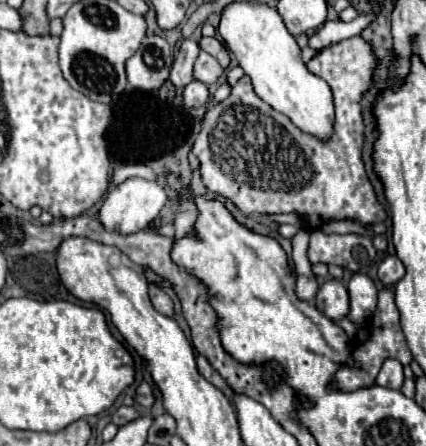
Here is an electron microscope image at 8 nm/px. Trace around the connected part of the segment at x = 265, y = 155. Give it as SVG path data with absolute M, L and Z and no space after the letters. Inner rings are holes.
M352 37L334 45L324 47L316 53L314 59L308 61L308 71L316 77L322 77L334 97L334 135L328 139L318 139L300 131L286 115L274 111L268 103L264 103L252 89L250 77L242 77L234 87L226 101L210 107L206 113L206 121L202 123L202 131L194 143L194 153L200 161L200 177L208 191L214 195L232 201L242 213L298 213L304 223L308 223L306 231L316 231L328 221L352 219L362 225L374 225L386 219L386 211L380 205L376 191L366 175L362 161L364 147L364 119L360 101L364 93L372 87L376 57L372 53L372 45L362 37Z

